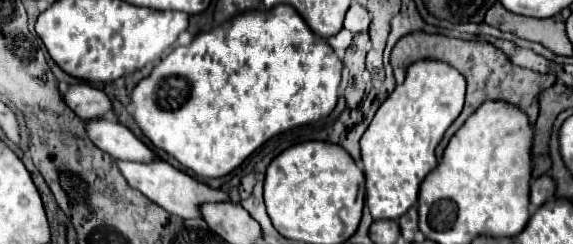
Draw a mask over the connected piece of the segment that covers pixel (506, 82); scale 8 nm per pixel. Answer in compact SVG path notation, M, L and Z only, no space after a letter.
M416 31L416 33L408 33L404 35L392 49L392 55L390 55L390 63L392 63L392 69L394 69L394 77L396 77L396 83L400 85L404 81L404 75L406 75L406 67L418 59L426 59L426 57L432 57L432 59L442 59L446 63L450 63L452 67L456 67L468 81L468 93L466 93L466 105L464 105L464 111L458 115L458 119L450 125L450 131L444 133L444 139L440 141L438 149L436 149L436 155L438 159L442 157L442 151L450 139L450 135L456 133L456 129L466 121L466 117L470 117L484 101L488 99L504 99L508 103L514 103L518 105L528 117L530 117L530 123L534 125L536 117L538 117L538 95L542 89L548 89L550 85L554 85L556 77L550 73L550 75L540 75L532 69L522 69L518 65L514 65L500 49L496 49L492 43L488 41L462 41L462 39L452 39L452 37L446 37L446 35L428 35L428 33L422 33L422 31Z

